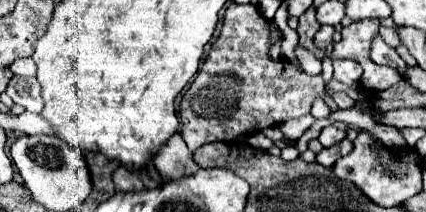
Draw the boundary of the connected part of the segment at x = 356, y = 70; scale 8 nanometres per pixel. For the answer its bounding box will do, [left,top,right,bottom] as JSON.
[334,59,362,85]

